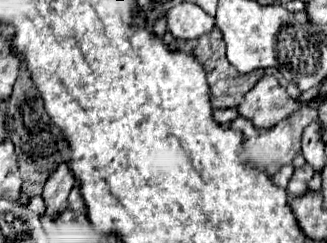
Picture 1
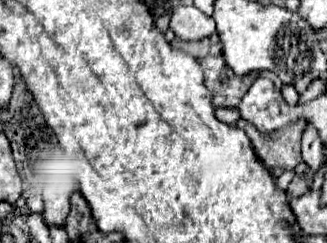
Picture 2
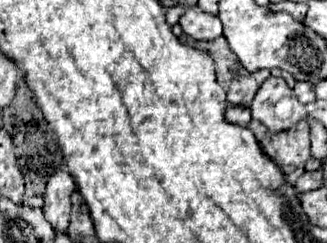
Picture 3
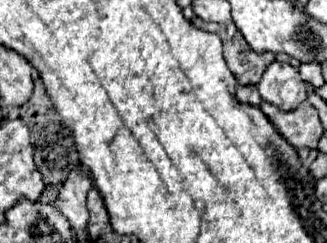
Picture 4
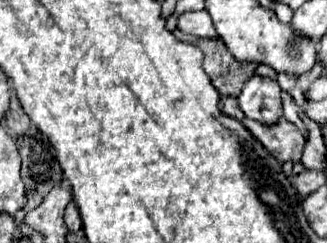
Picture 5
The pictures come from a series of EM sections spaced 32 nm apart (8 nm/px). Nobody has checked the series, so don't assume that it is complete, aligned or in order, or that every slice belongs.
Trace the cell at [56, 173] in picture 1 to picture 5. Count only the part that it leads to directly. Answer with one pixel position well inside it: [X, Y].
[48, 217]

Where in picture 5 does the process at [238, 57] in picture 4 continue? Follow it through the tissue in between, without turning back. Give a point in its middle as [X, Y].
[228, 77]

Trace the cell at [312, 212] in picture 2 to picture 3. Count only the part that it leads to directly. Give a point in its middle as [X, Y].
[324, 214]

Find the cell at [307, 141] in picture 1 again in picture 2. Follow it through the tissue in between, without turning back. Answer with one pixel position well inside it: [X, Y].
[313, 151]

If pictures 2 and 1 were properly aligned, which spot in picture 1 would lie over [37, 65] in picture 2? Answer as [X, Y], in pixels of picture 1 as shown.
[40, 62]

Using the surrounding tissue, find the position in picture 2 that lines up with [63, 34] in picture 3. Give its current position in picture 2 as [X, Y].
[57, 39]

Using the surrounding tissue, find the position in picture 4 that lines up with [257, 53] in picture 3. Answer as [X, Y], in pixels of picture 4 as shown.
[263, 38]

